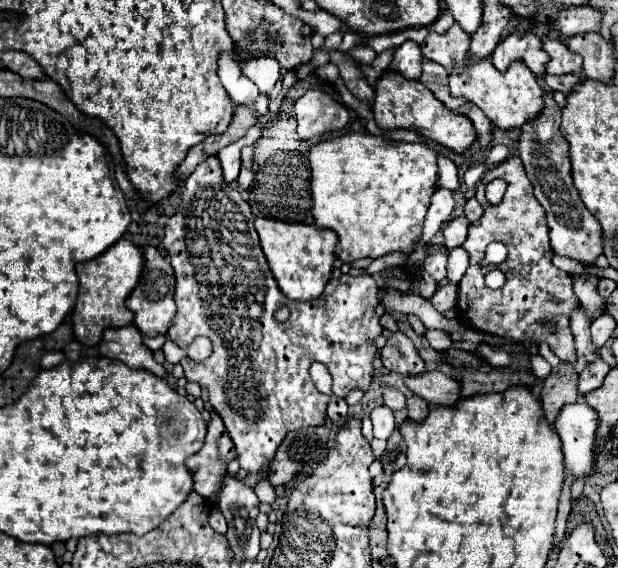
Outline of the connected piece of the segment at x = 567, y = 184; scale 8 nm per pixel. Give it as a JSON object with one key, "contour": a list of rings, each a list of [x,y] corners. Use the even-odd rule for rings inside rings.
{"contour":[[[544,93],[544,109],[540,115],[522,125],[520,135],[520,159],[526,167],[526,175],[534,185],[534,197],[544,207],[548,217],[548,229],[552,239],[552,249],[558,255],[574,257],[584,263],[594,263],[596,257],[602,253],[602,239],[600,239],[600,223],[596,217],[584,207],[570,175],[570,153],[568,141],[560,133],[560,113],[562,109],[552,99],[552,93]]]}

